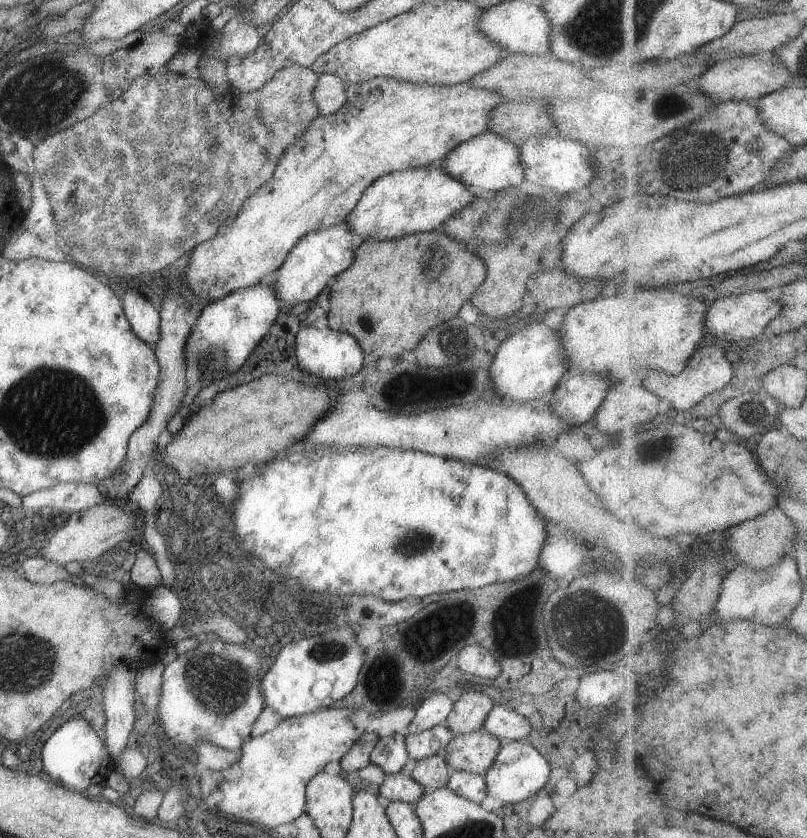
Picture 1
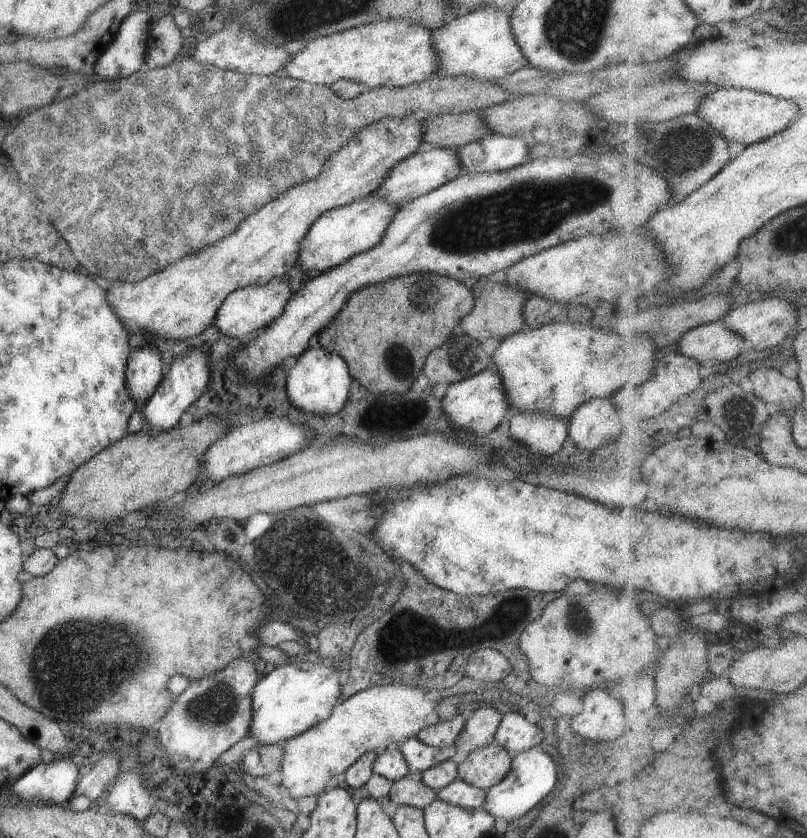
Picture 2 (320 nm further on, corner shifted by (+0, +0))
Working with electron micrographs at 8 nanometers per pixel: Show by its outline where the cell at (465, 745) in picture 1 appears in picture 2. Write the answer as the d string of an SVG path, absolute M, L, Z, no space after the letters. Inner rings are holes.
M495 740L476 748L456 765L457 778L464 783L487 790L497 784L510 769L511 757Z

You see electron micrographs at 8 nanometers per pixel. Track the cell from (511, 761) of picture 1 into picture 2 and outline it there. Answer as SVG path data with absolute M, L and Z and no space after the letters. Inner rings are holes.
M537 747L520 752L511 759L509 772L497 784L486 790L482 809L493 818L519 818L551 792L555 779L554 762L545 751Z

